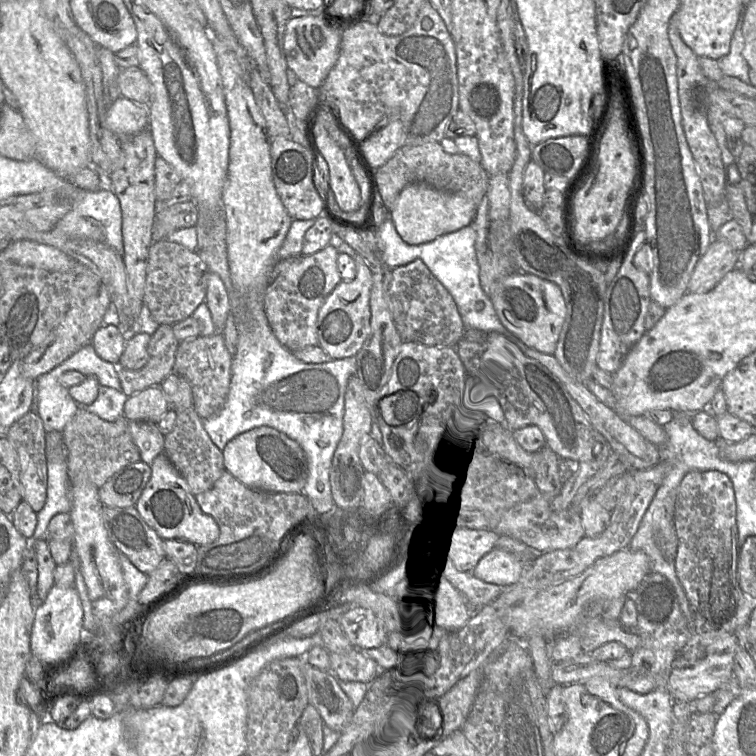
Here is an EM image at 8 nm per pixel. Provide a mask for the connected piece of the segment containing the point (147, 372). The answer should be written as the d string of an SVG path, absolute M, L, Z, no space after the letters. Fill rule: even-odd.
M161 324L151 335L148 344L148 361L140 369L118 369L122 391L132 396L150 386L161 385L174 372L175 354L179 341L174 336L172 325Z

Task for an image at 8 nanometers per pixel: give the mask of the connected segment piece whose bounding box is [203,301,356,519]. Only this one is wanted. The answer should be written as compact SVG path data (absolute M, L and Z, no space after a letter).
M261 301L247 308L251 321L238 320L237 350L231 365L231 383L225 405L219 413L203 420L203 428L220 451L236 436L262 426L272 427L295 440L308 459L309 474L302 493L322 519L328 518L338 511L330 488L330 469L343 434L344 397L349 378L356 374L356 356L318 364L302 362L276 339Z

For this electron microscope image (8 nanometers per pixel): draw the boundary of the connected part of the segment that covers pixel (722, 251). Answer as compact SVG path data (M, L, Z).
M713 239L706 253L696 264L688 283L689 293L712 290L738 266L741 253L723 240Z

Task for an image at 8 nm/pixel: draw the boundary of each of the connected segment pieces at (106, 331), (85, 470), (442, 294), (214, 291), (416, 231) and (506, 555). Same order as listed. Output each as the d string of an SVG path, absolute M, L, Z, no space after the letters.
M102 324L95 332L91 344L103 360L118 364L126 345L126 335L120 326Z
M78 408L62 434L67 449L71 483L73 480L88 479L100 488L124 466L141 461L139 449L131 436L129 420L124 416L114 422L108 422L85 409Z
M420 259L392 269L388 305L403 342L455 347L465 333L452 296Z
M211 271L206 273L205 300L216 330L222 331L231 313L231 303L222 279L218 274Z
M414 182L400 192L394 207L389 211L389 217L404 242L419 245L471 224L476 211L477 205L462 194L438 190L423 182Z
M494 547L480 559L471 573L486 583L508 587L520 579L528 564L513 553Z

